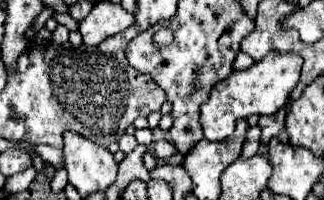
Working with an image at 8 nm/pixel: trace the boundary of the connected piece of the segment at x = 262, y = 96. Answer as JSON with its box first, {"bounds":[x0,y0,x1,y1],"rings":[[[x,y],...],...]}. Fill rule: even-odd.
{"bounds":[200,53,302,141],"rings":[[[268,53],[262,61],[254,63],[250,69],[234,71],[230,77],[214,85],[208,101],[200,109],[200,125],[204,137],[210,141],[224,141],[234,133],[234,125],[238,119],[246,119],[250,115],[272,115],[280,107],[288,103],[290,91],[300,81],[302,57],[296,53]]]}

